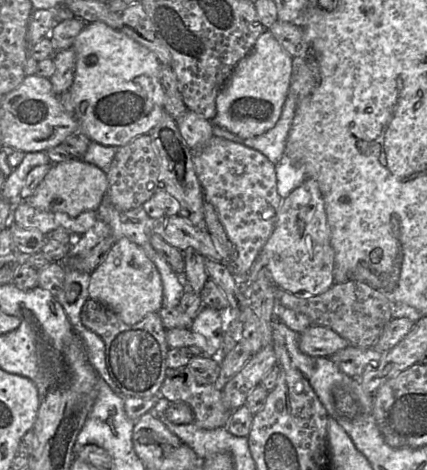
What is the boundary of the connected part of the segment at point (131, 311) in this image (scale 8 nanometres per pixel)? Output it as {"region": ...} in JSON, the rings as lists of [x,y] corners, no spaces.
{"region":[[[128,238],[116,241],[105,260],[92,273],[89,286],[90,299],[106,305],[128,325],[141,322],[150,313],[163,307],[163,285],[153,262],[137,244]]]}

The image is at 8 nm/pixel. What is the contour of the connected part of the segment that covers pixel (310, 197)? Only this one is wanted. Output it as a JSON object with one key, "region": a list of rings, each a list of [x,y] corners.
{"region":[[[314,179],[303,182],[279,203],[274,229],[260,251],[274,284],[299,298],[317,296],[334,283],[334,250],[330,242],[325,203]]]}

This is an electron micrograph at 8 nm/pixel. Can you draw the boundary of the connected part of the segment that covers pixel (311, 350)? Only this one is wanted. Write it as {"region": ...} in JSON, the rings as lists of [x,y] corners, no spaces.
{"region":[[[311,325],[299,337],[299,349],[312,357],[330,357],[349,342],[330,328]]]}

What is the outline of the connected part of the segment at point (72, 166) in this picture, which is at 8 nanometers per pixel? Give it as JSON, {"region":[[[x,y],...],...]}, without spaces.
{"region":[[[72,158],[68,161],[53,164],[45,178],[35,189],[34,193],[21,202],[28,202],[33,207],[47,212],[61,212],[75,217],[85,211],[97,211],[108,188],[106,173],[99,167],[87,163],[80,158]]]}

